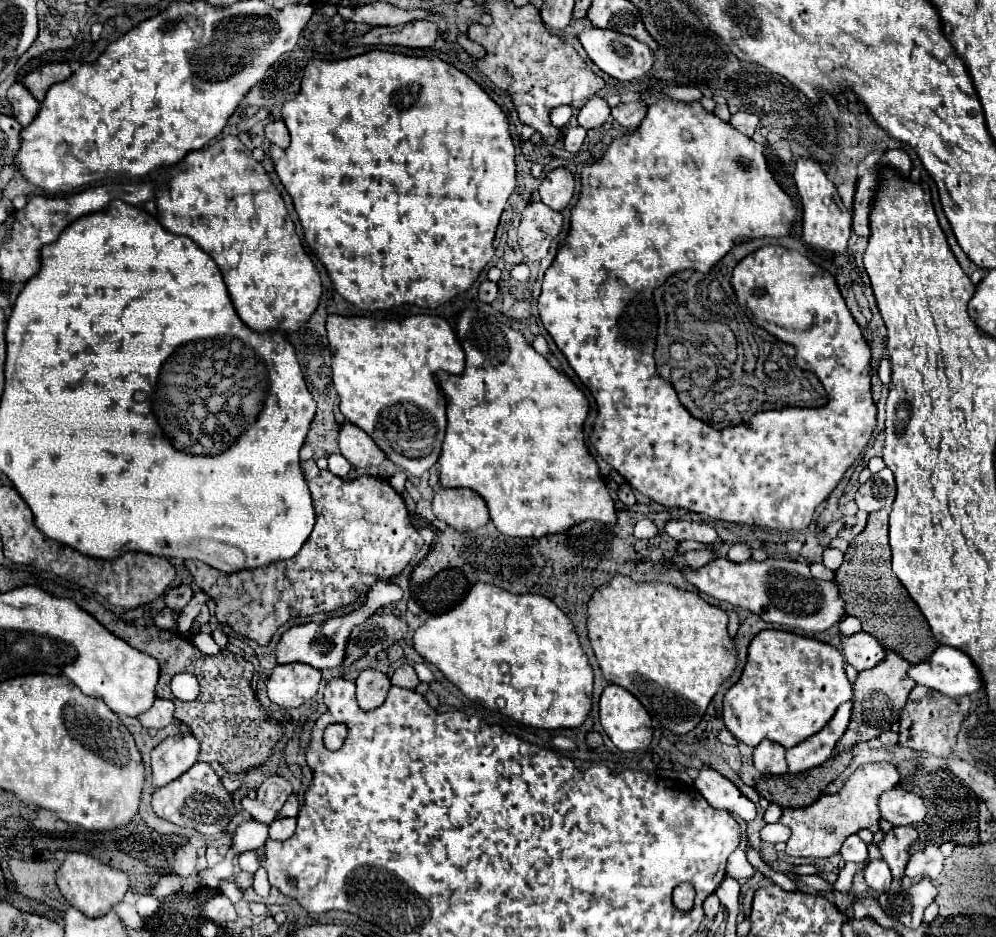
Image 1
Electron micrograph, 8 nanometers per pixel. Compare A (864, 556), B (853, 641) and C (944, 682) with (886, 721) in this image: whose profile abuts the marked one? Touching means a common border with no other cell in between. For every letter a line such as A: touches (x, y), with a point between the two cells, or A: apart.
A: touches (899, 654)
B: touches (876, 664)
C: touches (910, 676)

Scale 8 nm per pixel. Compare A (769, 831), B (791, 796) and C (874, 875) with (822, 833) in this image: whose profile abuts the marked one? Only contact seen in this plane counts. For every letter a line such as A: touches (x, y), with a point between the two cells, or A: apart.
A: touches (788, 827)
B: touches (805, 805)
C: apart

